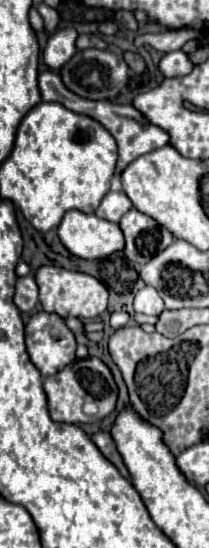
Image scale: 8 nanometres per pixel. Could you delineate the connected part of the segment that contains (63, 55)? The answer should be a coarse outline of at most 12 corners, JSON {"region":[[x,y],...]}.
{"region":[[56,30],[44,62],[62,68],[76,52],[76,30]]}

